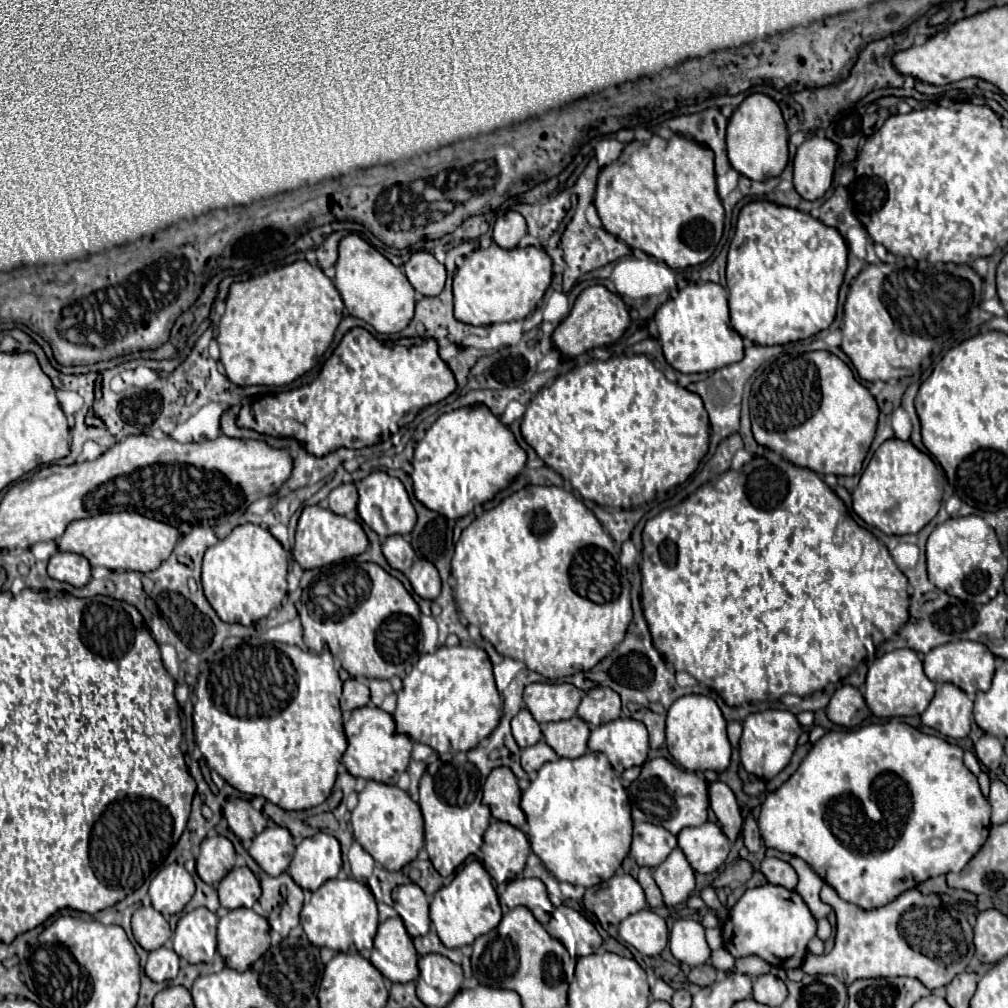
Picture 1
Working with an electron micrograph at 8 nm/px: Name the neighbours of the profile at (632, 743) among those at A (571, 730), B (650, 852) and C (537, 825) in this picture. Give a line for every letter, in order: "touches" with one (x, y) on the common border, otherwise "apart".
A: touches (587, 739)
B: apart
C: touches (609, 762)

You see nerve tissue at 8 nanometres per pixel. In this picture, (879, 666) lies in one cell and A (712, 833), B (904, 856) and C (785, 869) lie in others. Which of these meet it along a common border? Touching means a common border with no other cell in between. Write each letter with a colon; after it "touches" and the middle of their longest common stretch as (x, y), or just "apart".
A: apart
B: touches (892, 717)
C: apart

